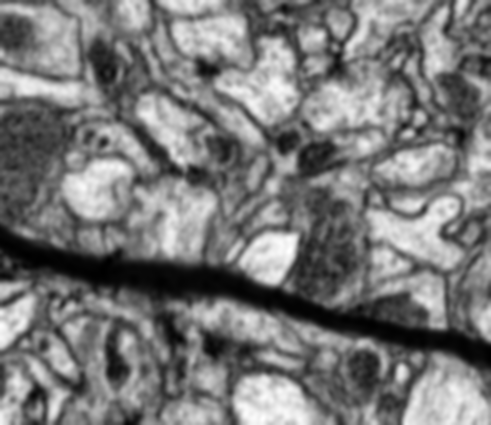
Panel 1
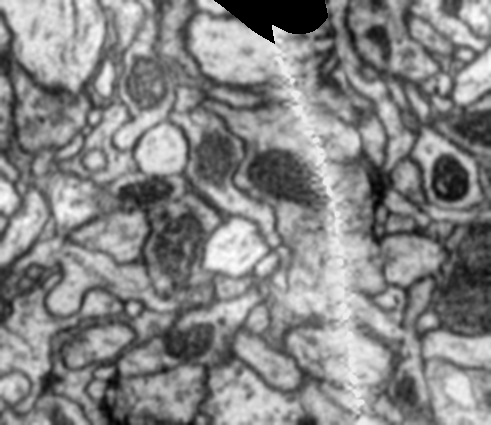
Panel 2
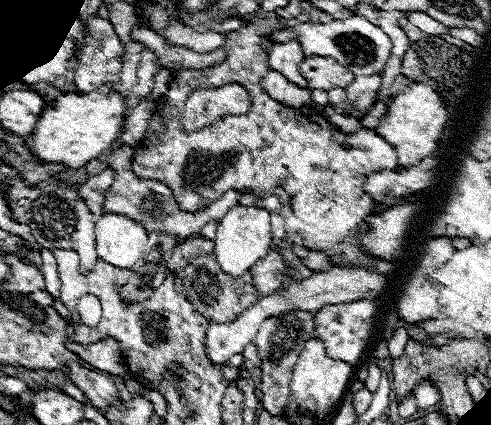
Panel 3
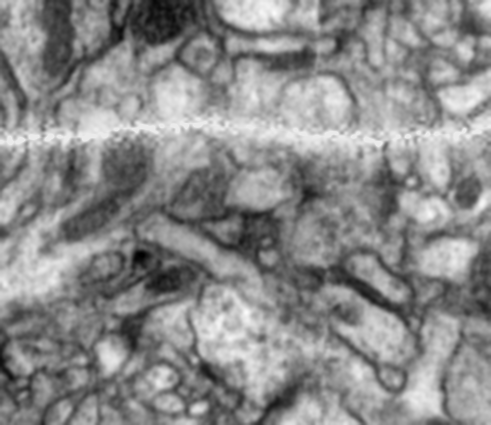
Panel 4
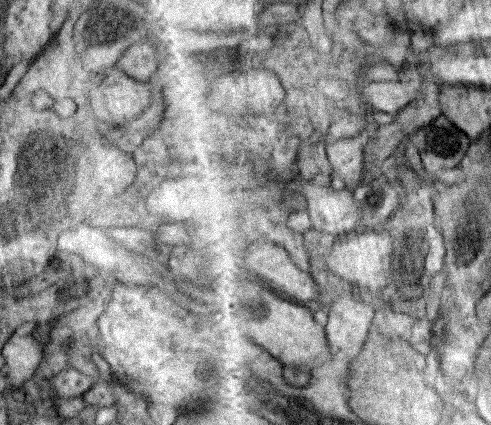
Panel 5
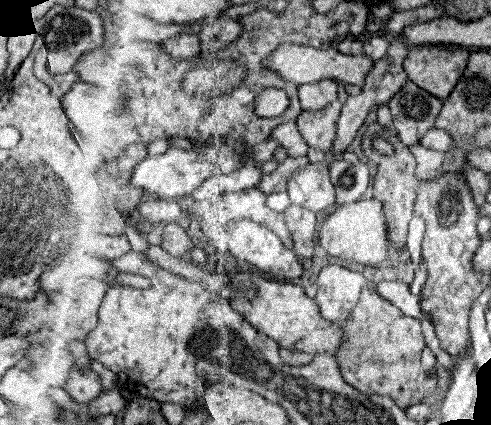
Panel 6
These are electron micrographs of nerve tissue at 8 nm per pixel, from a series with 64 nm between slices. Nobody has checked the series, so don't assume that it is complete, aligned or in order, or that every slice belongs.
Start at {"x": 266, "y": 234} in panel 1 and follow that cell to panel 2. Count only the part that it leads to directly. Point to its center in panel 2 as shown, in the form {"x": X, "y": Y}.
{"x": 236, "y": 247}

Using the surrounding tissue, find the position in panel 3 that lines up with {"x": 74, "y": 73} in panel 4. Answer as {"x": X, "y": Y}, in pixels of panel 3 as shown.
{"x": 62, "y": 313}

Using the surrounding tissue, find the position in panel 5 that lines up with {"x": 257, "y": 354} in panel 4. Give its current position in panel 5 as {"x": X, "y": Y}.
{"x": 166, "y": 362}

